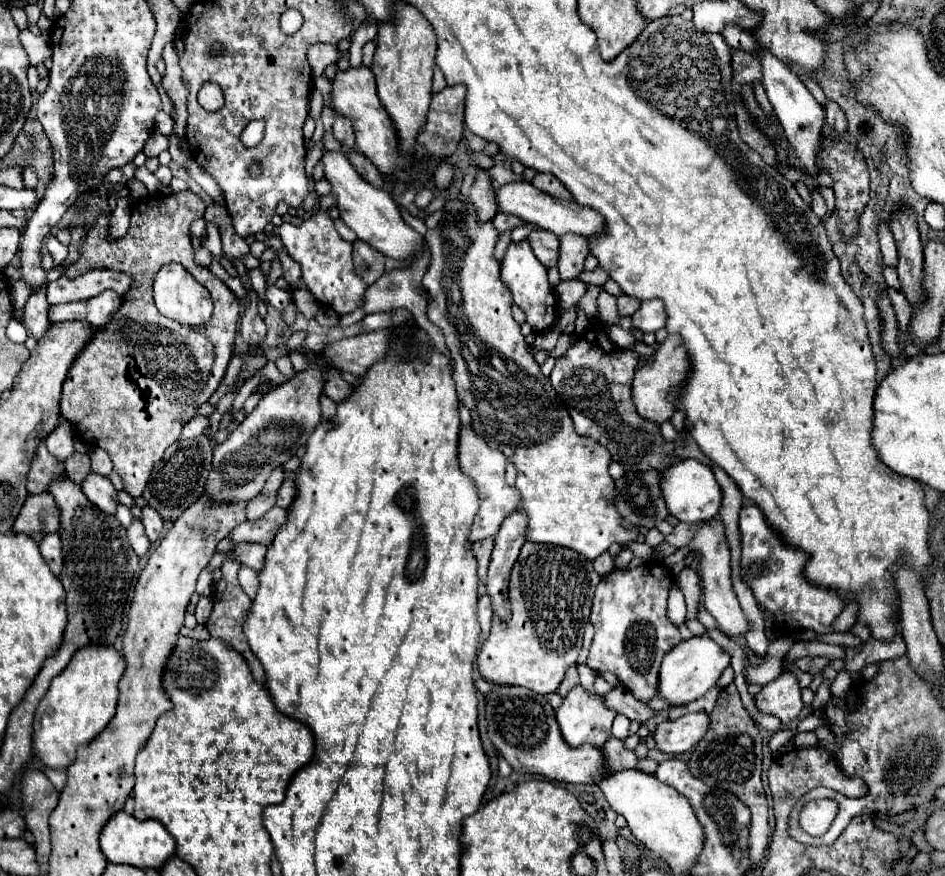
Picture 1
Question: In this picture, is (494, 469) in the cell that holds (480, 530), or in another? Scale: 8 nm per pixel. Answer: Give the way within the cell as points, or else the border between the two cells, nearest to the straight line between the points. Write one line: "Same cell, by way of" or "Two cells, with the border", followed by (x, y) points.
Same cell, by way of (484, 533), (495, 516), (484, 474)

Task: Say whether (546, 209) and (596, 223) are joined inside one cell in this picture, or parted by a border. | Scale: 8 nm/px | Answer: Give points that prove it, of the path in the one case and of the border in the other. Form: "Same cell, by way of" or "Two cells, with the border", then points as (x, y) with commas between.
Same cell, by way of (577, 223)

